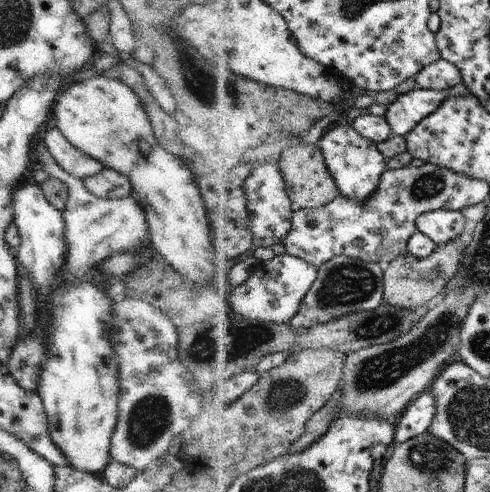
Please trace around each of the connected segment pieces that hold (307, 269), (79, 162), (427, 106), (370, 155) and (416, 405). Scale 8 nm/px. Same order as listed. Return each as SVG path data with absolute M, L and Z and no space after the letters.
M288 252L262 264L252 264L229 289L231 313L263 323L290 323L300 312L318 276L319 268Z
M58 127L48 129L42 139L58 166L78 179L83 180L96 176L104 168L98 160L94 160L94 158L90 158L90 156L80 152L78 148L74 148L62 136L62 132L58 130Z
M464 83L459 84L456 88L449 88L440 92L440 90L428 90L414 88L409 93L404 93L400 95L400 98L396 102L388 105L388 122L392 125L393 132L402 136L410 134L423 120L426 120L428 116L432 116L438 108L450 98L450 96L466 96L466 94L471 94L468 90L468 86L464 86Z
M335 124L332 129L323 133L319 143L326 157L328 168L335 176L344 196L352 200L370 200L378 192L382 176L388 168L387 157L380 150L378 143L360 134L353 125L343 124Z
M426 390L408 406L407 411L397 423L395 444L404 444L408 440L428 433L436 416L438 416L438 400L431 390Z

